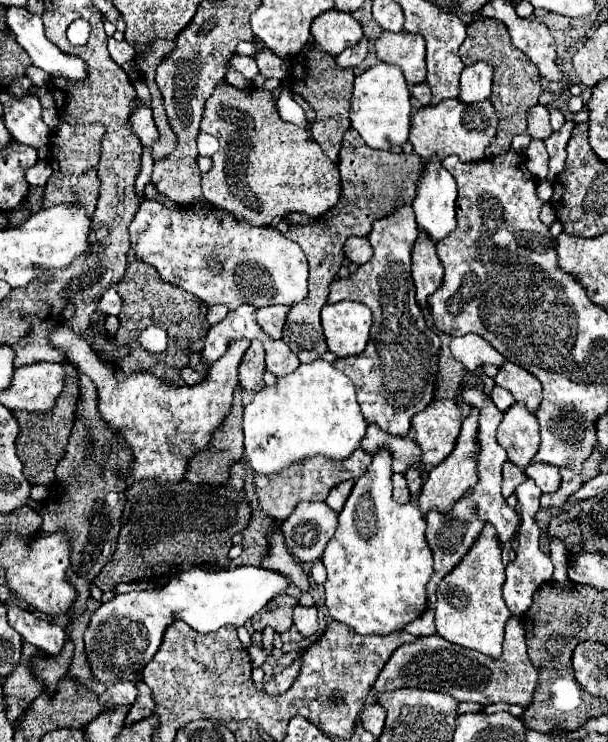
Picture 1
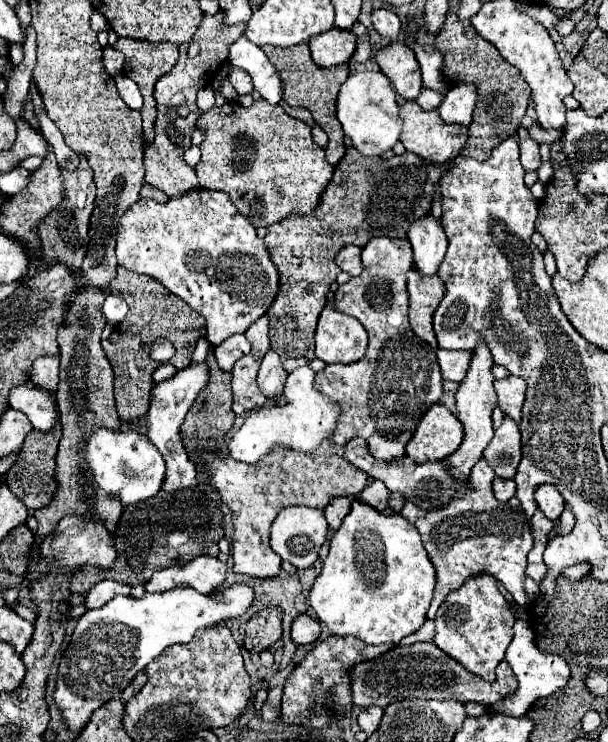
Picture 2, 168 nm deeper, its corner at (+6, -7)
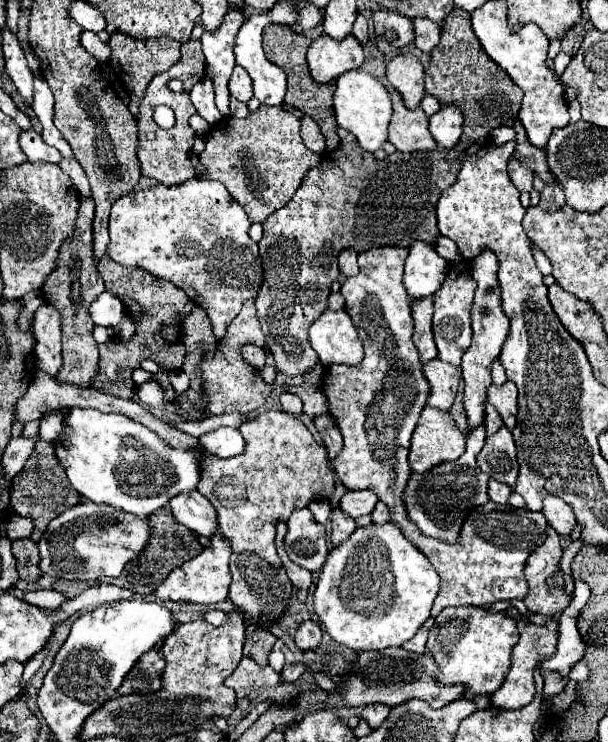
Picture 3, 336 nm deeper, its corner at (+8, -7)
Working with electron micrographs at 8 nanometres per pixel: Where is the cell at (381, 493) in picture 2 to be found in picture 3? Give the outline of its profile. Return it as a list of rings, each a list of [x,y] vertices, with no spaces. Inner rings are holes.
[[[347,491],[341,499],[341,509],[357,519],[361,515],[369,515],[375,509],[377,497],[373,495],[373,491]]]

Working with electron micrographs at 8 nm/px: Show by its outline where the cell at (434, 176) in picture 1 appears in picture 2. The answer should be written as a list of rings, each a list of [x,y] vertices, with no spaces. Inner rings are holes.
[[[427,213],[413,221],[407,237],[413,247],[415,267],[427,275],[437,273],[439,263],[447,253],[447,235],[443,221]]]

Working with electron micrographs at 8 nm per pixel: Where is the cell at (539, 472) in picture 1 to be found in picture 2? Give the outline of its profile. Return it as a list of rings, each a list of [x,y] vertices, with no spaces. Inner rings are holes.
[[[539,485],[535,489],[535,499],[537,499],[537,505],[539,509],[549,517],[549,519],[559,519],[563,507],[565,507],[565,501],[561,497],[561,493],[553,487],[553,485]]]

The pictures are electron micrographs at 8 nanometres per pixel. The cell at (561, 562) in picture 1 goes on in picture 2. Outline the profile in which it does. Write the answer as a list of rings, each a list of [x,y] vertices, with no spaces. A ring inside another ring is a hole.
[[[565,509],[558,521],[558,525],[555,528],[556,535],[566,535],[570,533],[575,526],[575,518],[573,513]]]

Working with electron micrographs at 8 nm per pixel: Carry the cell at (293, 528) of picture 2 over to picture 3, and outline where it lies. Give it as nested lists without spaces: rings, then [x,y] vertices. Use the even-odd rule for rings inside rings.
[[[309,509],[293,511],[287,525],[285,549],[289,559],[309,571],[321,571],[329,553],[325,527],[315,521]]]

